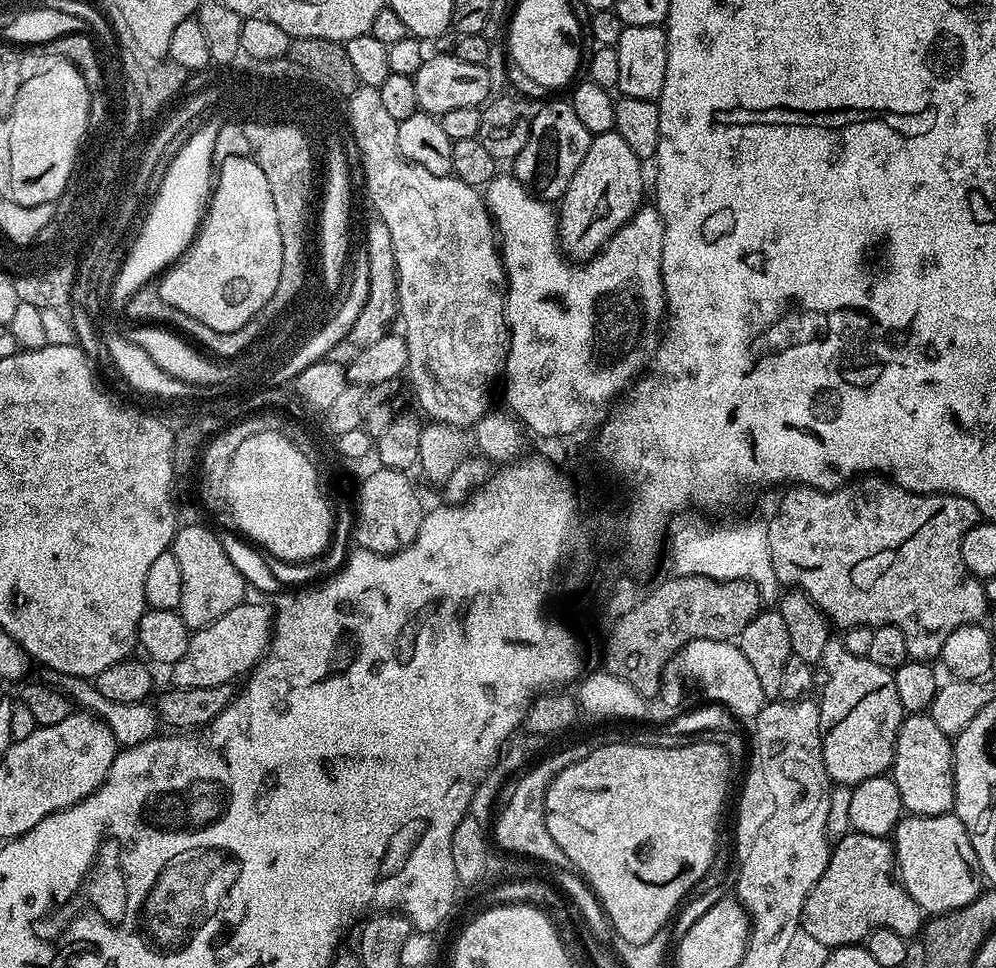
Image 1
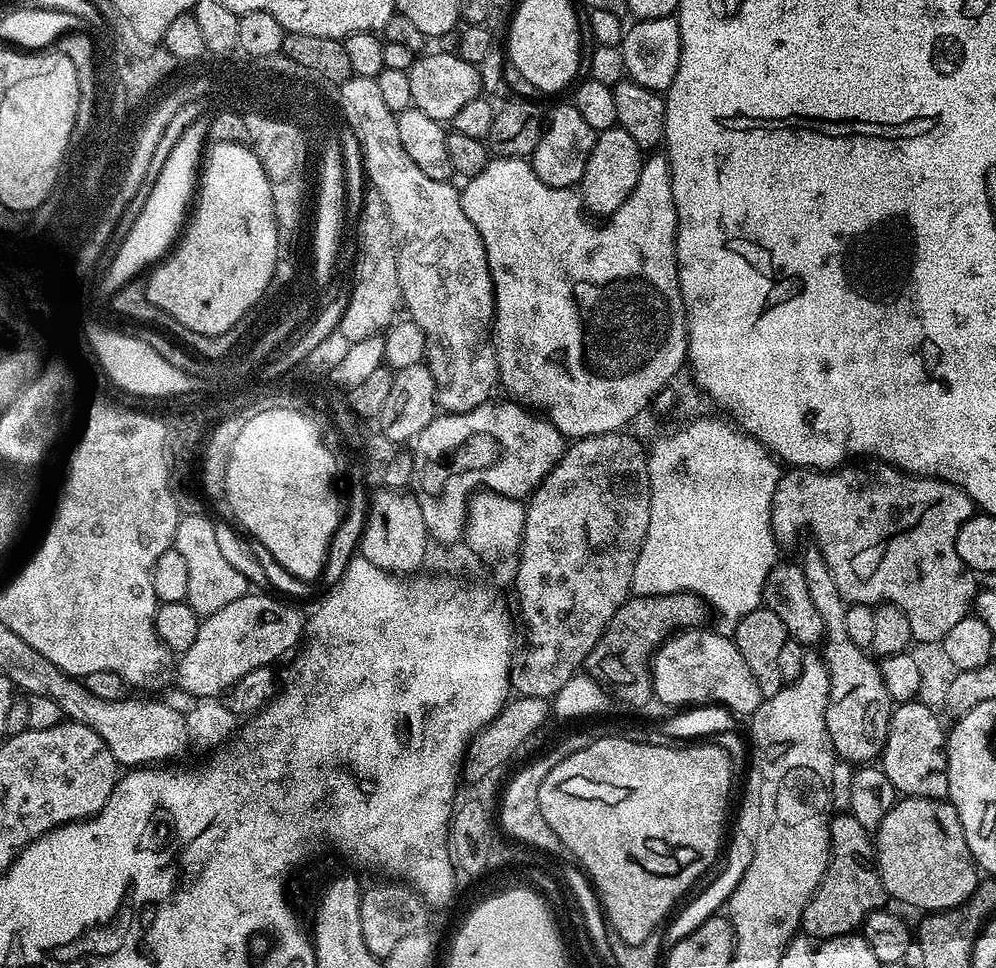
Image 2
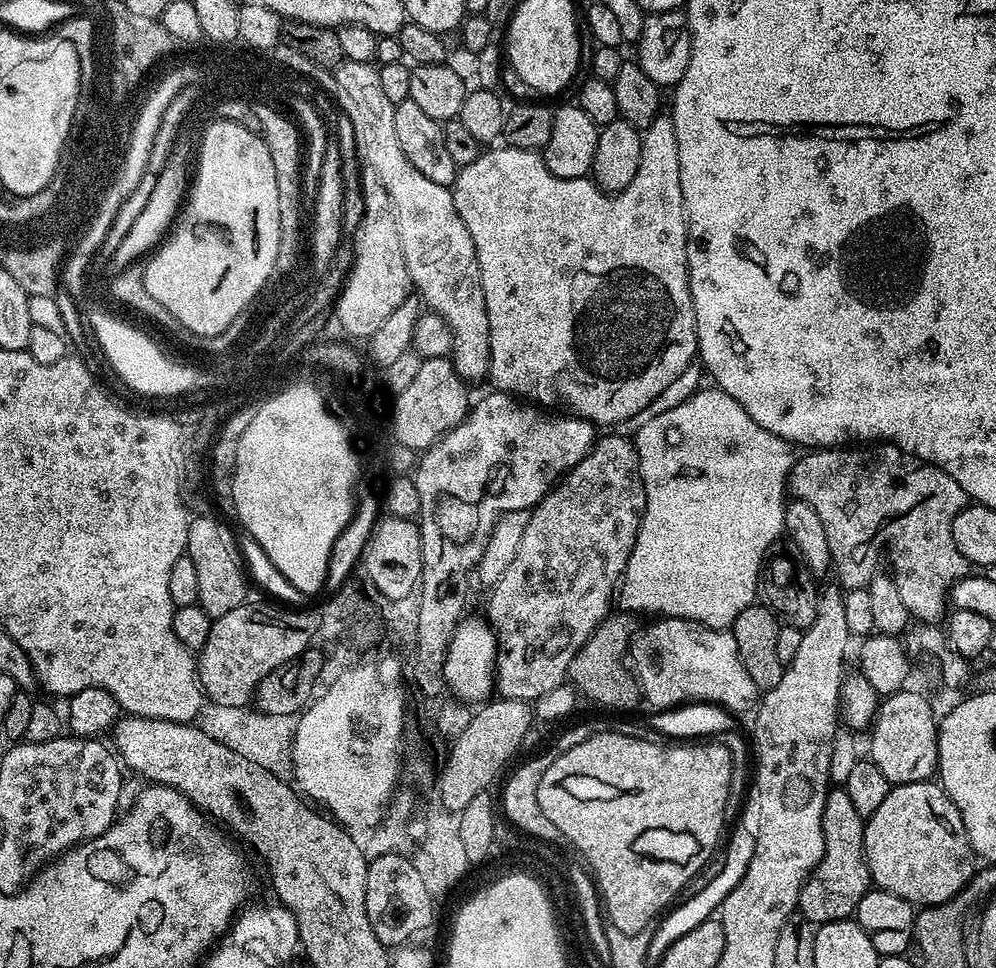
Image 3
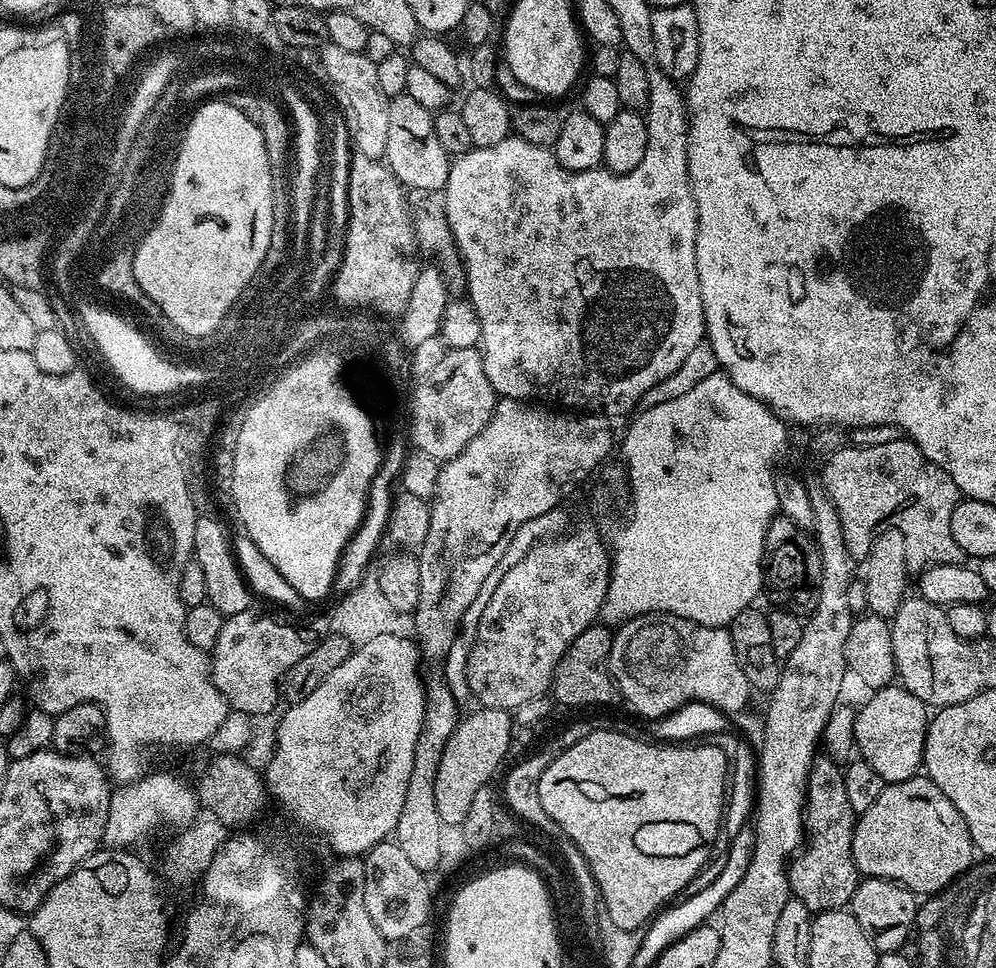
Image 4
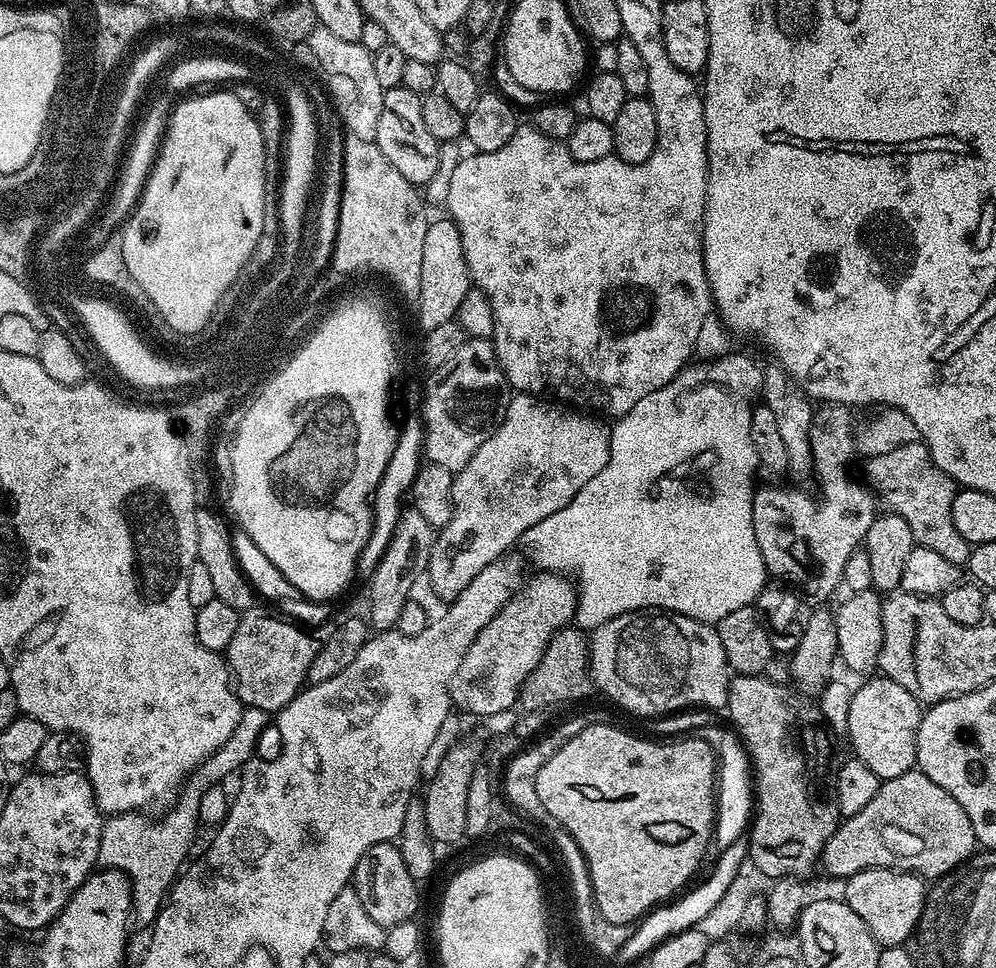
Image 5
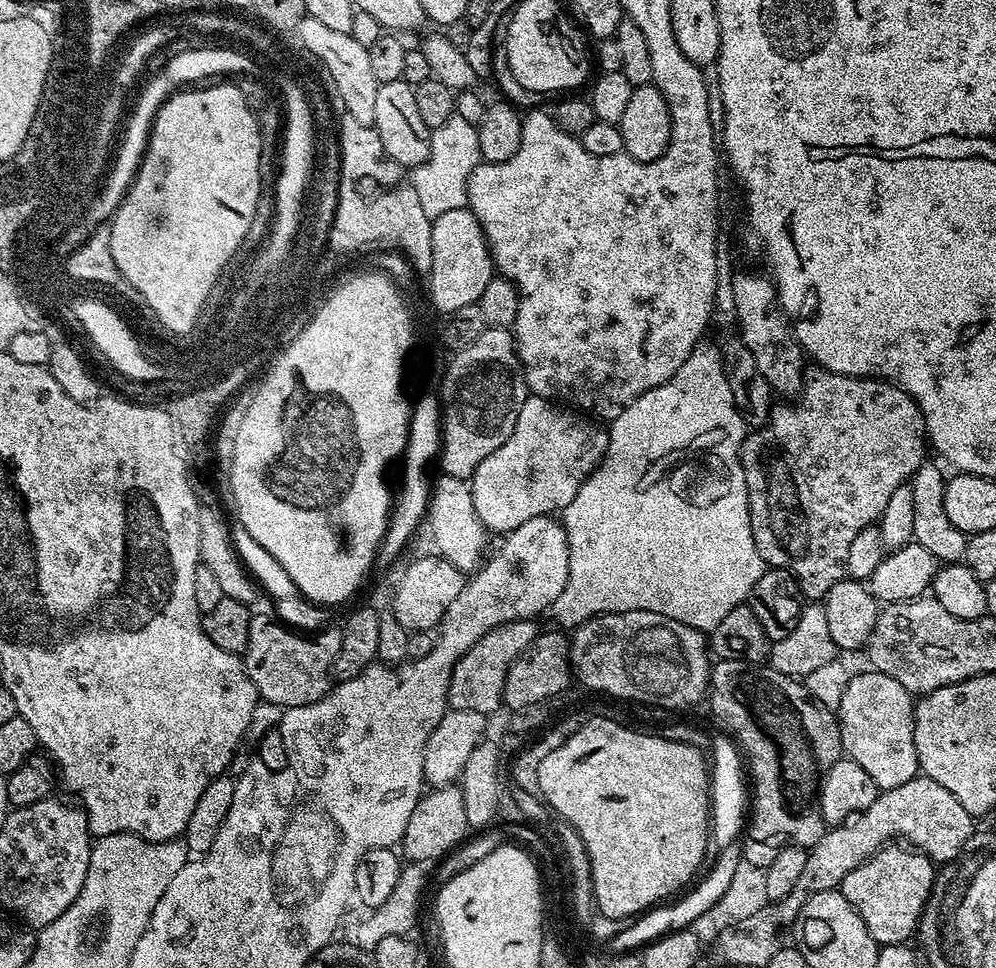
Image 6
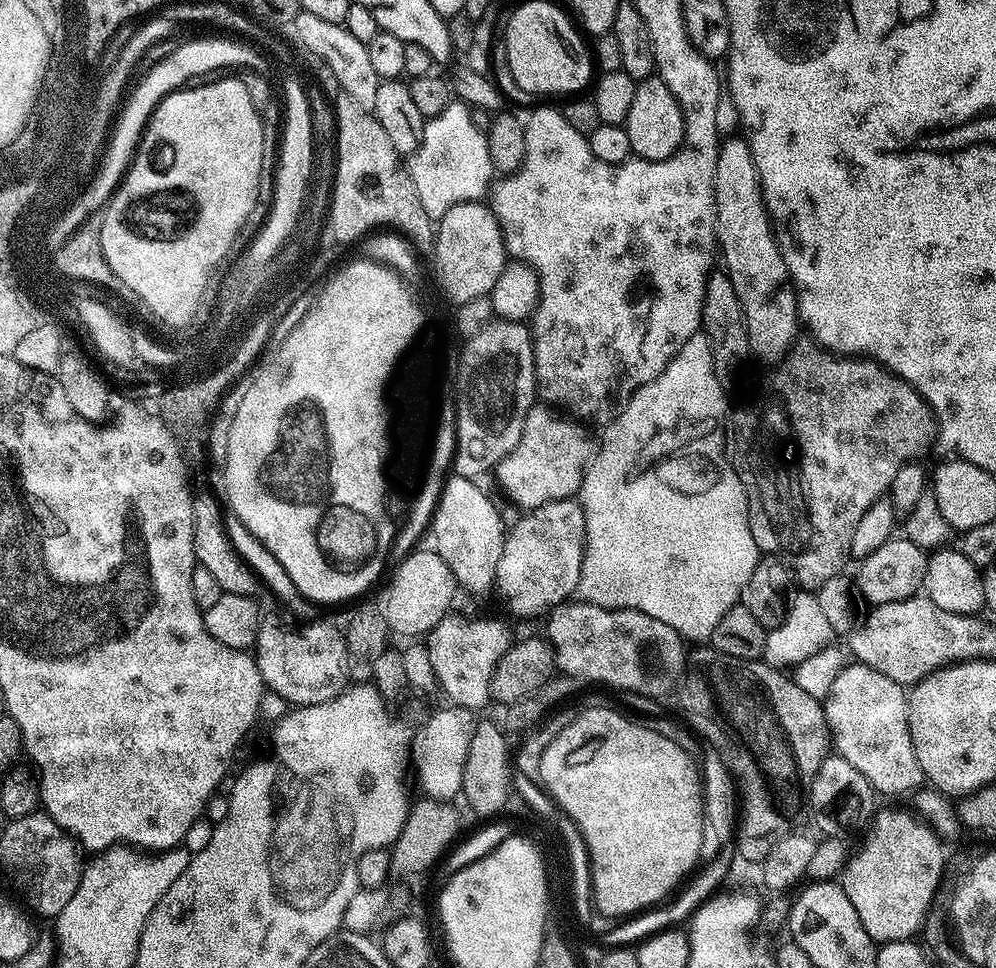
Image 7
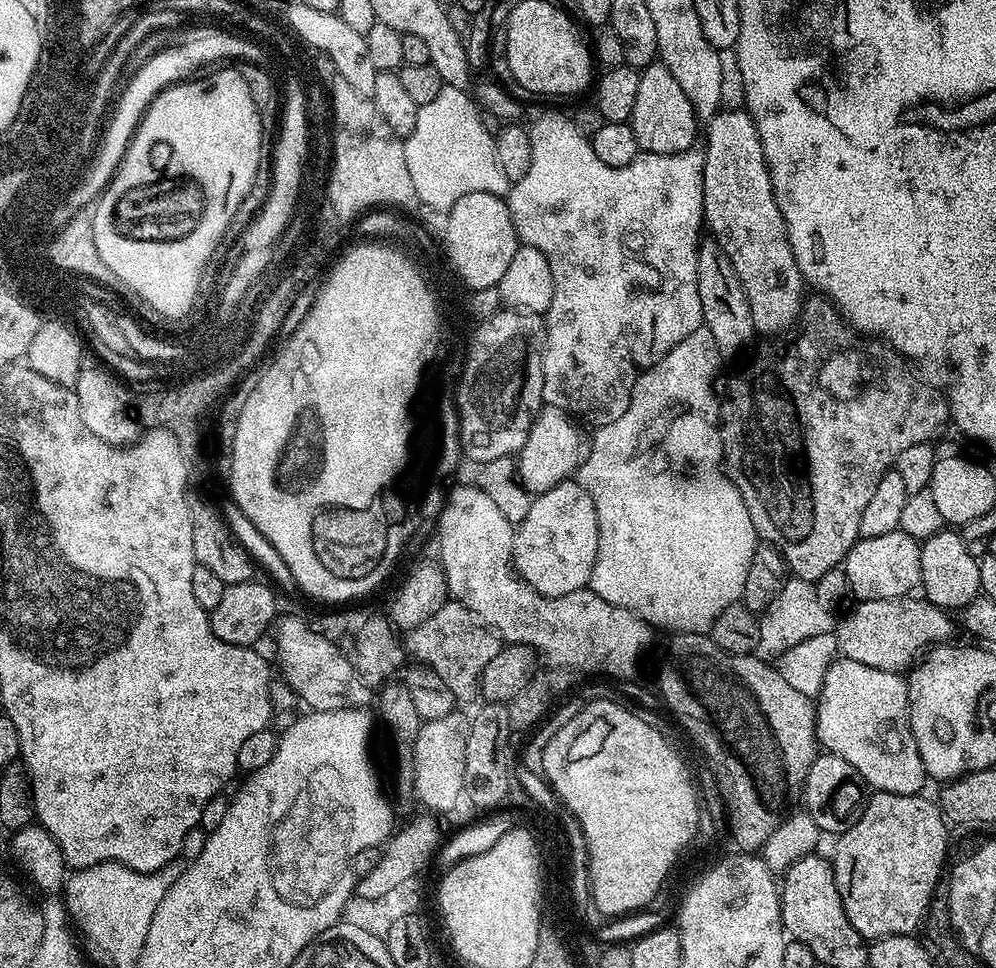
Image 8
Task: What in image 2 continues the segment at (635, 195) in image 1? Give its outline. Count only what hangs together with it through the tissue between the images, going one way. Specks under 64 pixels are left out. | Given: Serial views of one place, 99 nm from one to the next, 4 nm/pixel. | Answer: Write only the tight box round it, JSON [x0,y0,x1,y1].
[578,126,645,218]

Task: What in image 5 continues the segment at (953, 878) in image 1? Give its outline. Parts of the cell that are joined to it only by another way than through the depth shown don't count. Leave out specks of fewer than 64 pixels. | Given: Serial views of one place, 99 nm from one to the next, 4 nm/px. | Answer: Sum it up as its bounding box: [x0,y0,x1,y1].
[822,770,977,878]

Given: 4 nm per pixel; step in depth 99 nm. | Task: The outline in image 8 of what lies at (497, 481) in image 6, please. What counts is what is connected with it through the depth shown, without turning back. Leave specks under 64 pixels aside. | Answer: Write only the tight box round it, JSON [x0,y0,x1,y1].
[518,406,582,494]

